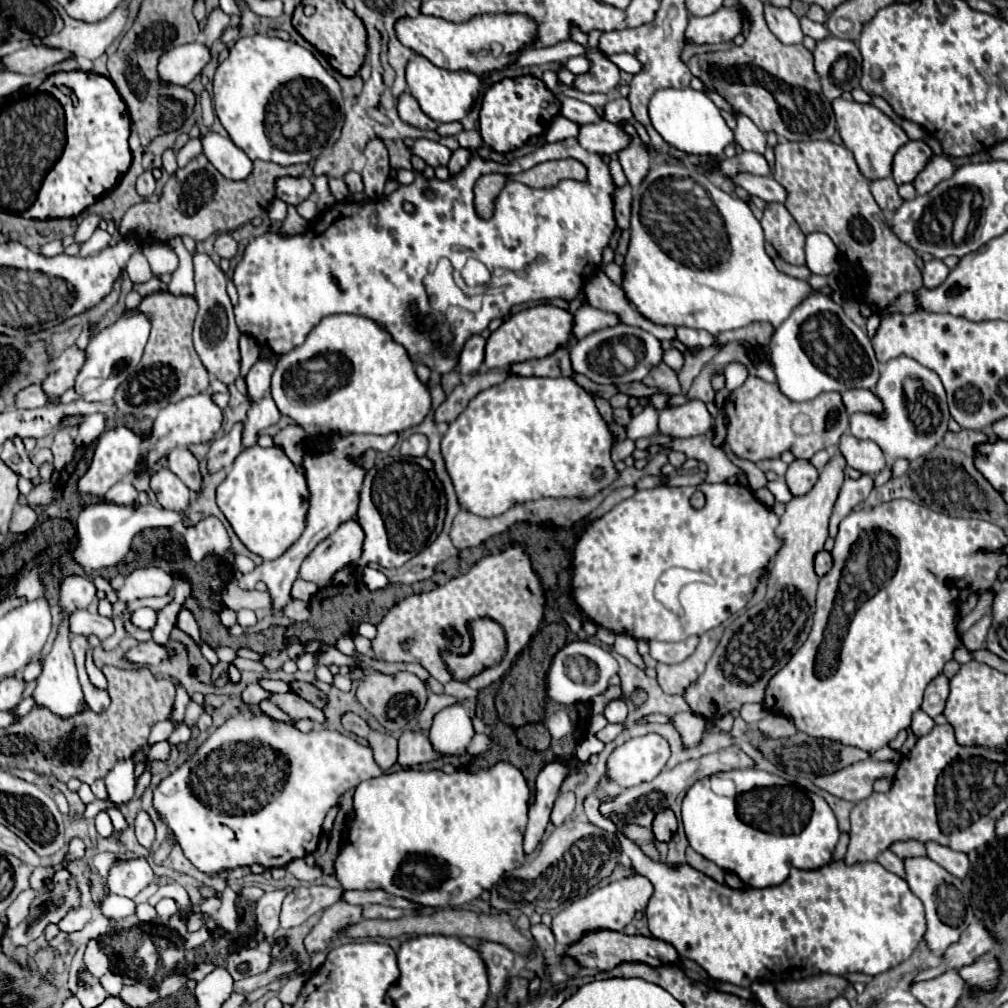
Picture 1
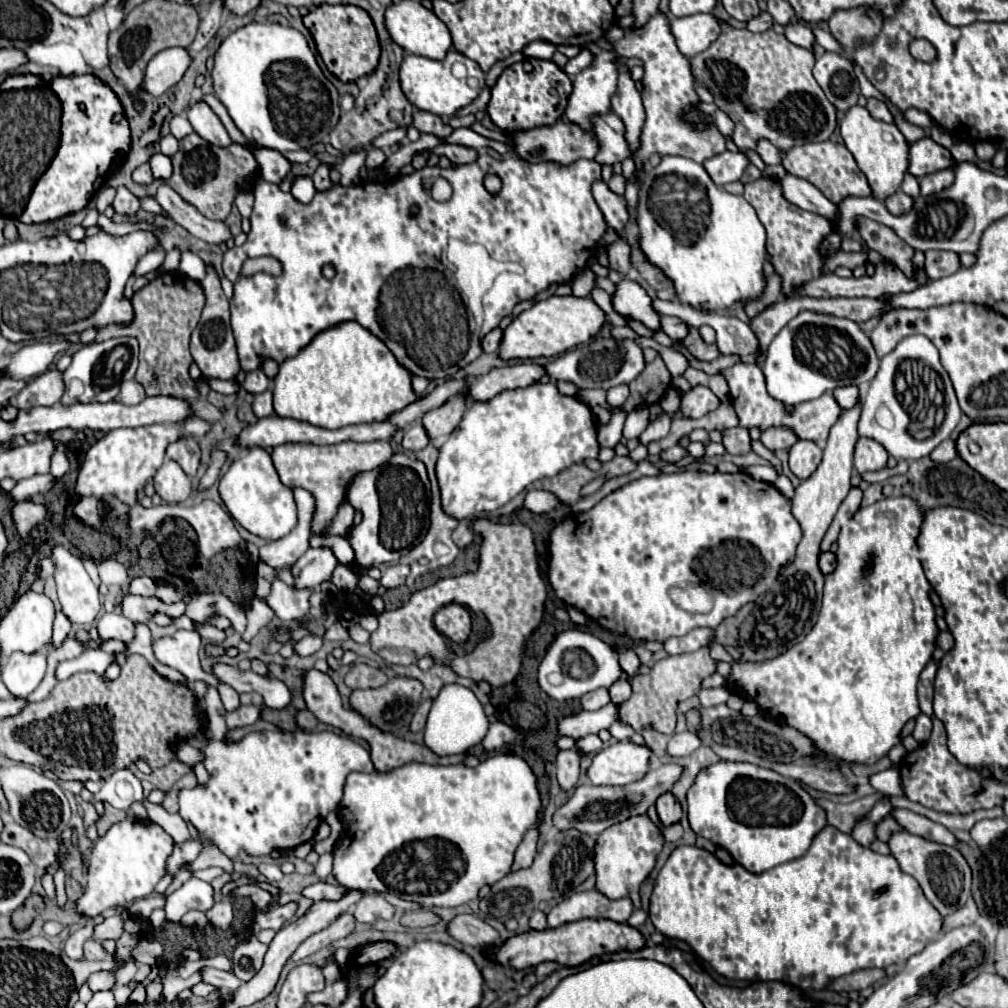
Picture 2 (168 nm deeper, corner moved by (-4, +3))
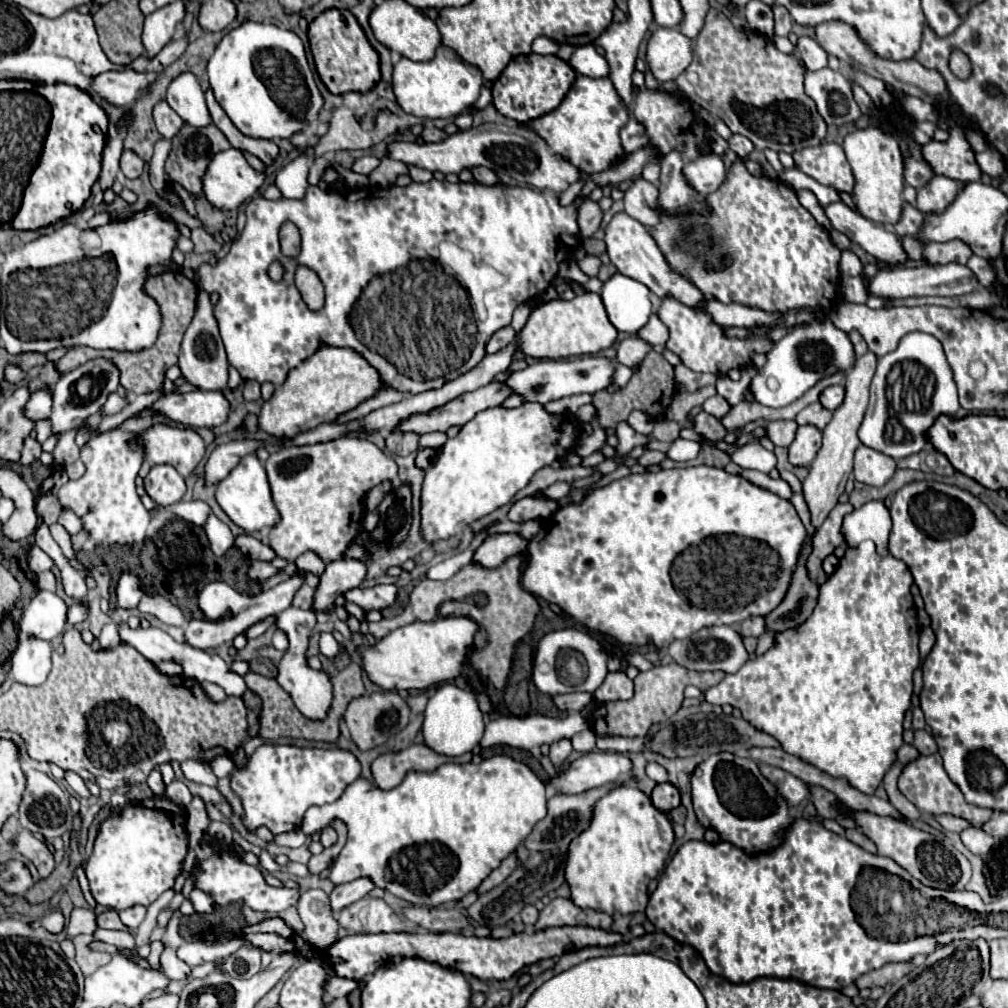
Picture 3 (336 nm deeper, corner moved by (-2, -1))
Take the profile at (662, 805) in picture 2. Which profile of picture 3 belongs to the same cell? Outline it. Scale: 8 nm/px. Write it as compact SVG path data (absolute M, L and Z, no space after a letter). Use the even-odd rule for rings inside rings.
M658 783L654 787L650 799L652 799L656 809L662 809L668 813L680 805L680 791L672 783Z

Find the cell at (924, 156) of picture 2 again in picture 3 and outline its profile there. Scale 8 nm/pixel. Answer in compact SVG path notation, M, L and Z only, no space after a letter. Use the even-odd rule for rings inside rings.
M952 129L948 141L930 141L922 147L922 153L936 175L956 181L980 181L982 171L964 131L960 129Z

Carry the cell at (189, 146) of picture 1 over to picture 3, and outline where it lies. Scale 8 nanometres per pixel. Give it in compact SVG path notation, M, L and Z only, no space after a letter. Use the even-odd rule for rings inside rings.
M158 101L154 105L154 123L156 123L156 129L166 137L174 137L178 133L178 129L184 125L184 121L178 117L178 113L174 113L174 109L166 103L166 101Z

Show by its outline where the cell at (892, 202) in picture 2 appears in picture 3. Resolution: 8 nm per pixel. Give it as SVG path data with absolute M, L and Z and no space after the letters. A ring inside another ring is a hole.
M906 205L902 211L902 217L900 217L898 225L894 225L894 229L900 237L914 237L920 233L922 225L924 225L924 215L916 207Z

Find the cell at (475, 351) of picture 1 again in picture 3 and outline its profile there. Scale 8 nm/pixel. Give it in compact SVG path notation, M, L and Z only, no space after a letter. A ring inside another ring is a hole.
M504 327L504 329L500 329L500 331L496 331L496 333L492 335L492 339L490 339L488 345L486 345L486 351L488 351L488 353L496 353L496 351L504 349L506 345L510 345L514 339L516 339L514 329L512 329L512 327Z

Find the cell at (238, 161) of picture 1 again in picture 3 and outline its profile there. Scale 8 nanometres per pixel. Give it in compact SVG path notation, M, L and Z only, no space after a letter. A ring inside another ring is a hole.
M190 71L180 73L168 85L166 101L186 123L190 123L194 127L212 123L210 113L206 109L206 101L204 101L204 91L200 89L198 77Z

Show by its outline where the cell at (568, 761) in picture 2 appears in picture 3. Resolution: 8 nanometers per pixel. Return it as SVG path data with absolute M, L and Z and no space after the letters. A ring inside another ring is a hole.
M560 739L560 741L550 745L550 759L556 765L556 769L562 769L562 763L570 755L570 751L572 751L570 739Z

